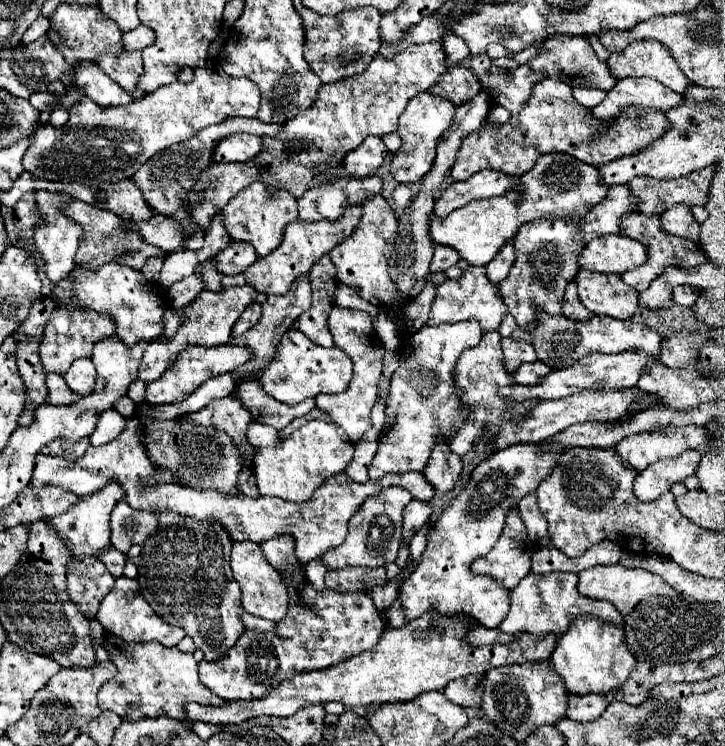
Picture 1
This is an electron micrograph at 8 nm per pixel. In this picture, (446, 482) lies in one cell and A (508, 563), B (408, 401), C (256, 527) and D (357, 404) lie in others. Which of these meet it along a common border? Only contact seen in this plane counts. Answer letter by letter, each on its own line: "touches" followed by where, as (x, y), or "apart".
A: apart
B: touches (432, 450)
C: touches (428, 481)
D: apart

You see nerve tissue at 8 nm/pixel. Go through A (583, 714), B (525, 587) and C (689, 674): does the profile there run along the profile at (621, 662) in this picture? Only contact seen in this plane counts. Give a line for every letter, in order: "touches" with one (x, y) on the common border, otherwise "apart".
A: touches (588, 693)
B: touches (594, 617)
C: touches (628, 675)

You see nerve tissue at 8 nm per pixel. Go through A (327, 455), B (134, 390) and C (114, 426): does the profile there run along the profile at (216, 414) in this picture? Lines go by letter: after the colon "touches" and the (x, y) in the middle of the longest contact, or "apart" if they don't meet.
A: touches (246, 432)
B: apart
C: apart

